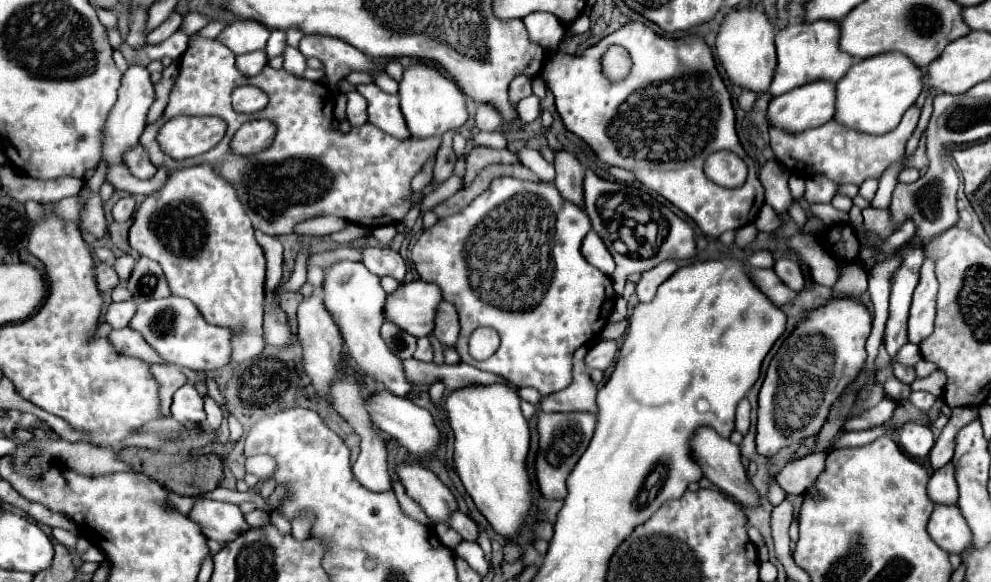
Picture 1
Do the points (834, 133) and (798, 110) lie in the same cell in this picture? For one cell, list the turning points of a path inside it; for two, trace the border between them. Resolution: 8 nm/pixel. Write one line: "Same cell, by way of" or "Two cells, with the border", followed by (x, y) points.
Two cells, with the border (769, 125), (783, 128), (791, 133), (798, 133), (823, 126), (826, 122), (833, 120)

